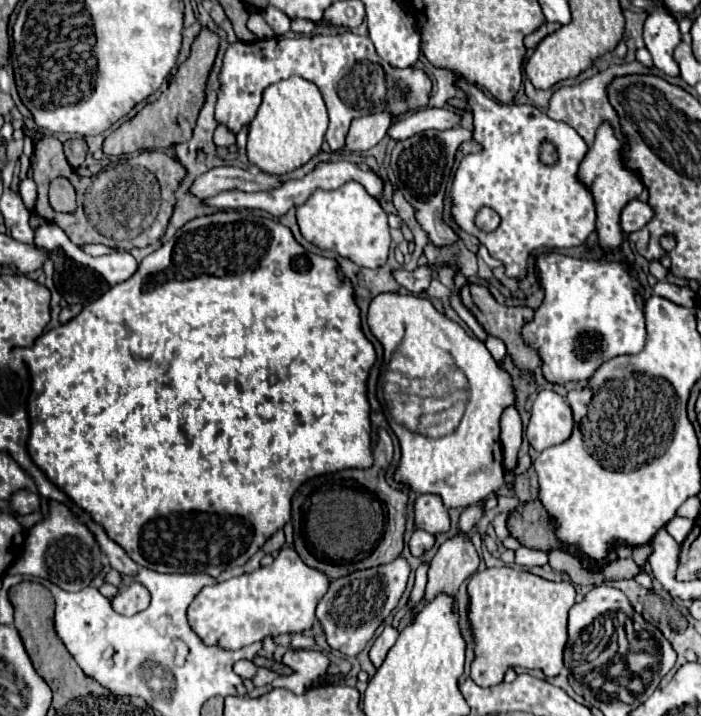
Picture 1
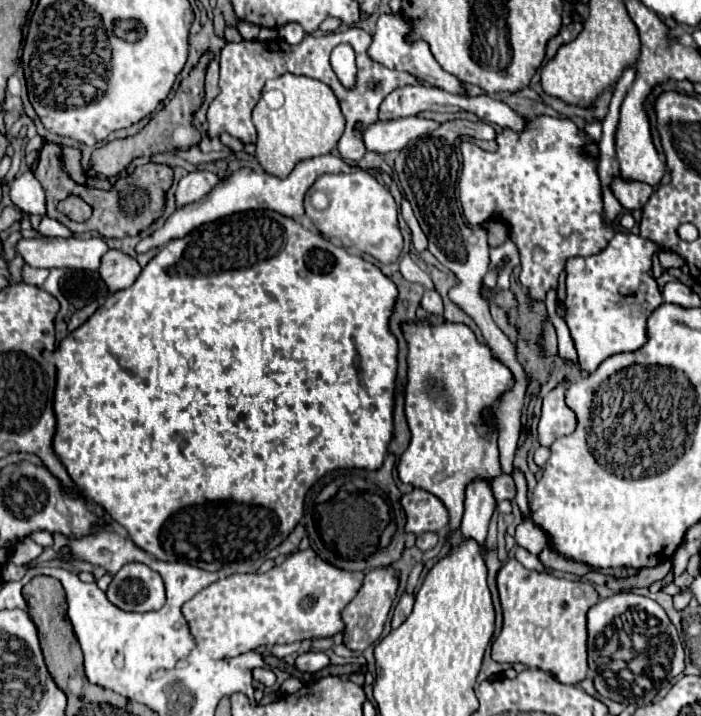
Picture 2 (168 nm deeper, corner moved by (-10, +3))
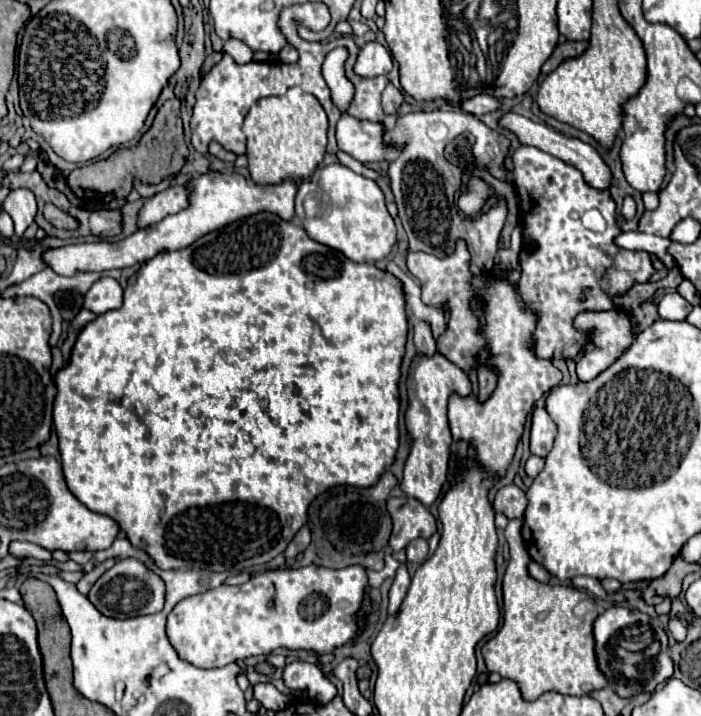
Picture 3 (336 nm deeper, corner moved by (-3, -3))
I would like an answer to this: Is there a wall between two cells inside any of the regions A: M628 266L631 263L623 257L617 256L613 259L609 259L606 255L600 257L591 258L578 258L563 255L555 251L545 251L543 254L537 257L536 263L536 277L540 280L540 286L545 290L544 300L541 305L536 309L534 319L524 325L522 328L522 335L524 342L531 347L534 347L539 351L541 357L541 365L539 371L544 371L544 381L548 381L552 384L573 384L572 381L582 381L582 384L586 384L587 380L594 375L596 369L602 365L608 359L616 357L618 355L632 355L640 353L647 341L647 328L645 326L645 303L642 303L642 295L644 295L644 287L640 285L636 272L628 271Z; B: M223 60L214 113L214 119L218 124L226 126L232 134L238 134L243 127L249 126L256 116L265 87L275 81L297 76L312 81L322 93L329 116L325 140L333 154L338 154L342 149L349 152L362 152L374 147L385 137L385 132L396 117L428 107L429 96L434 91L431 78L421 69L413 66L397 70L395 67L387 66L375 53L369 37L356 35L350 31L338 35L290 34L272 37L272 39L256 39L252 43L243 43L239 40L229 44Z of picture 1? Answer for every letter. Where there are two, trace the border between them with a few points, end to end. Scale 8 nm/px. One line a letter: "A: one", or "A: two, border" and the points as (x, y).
A: one
B: two, border (396, 116), (390, 110), (379, 110), (355, 118), (349, 124), (344, 144), (345, 148)

